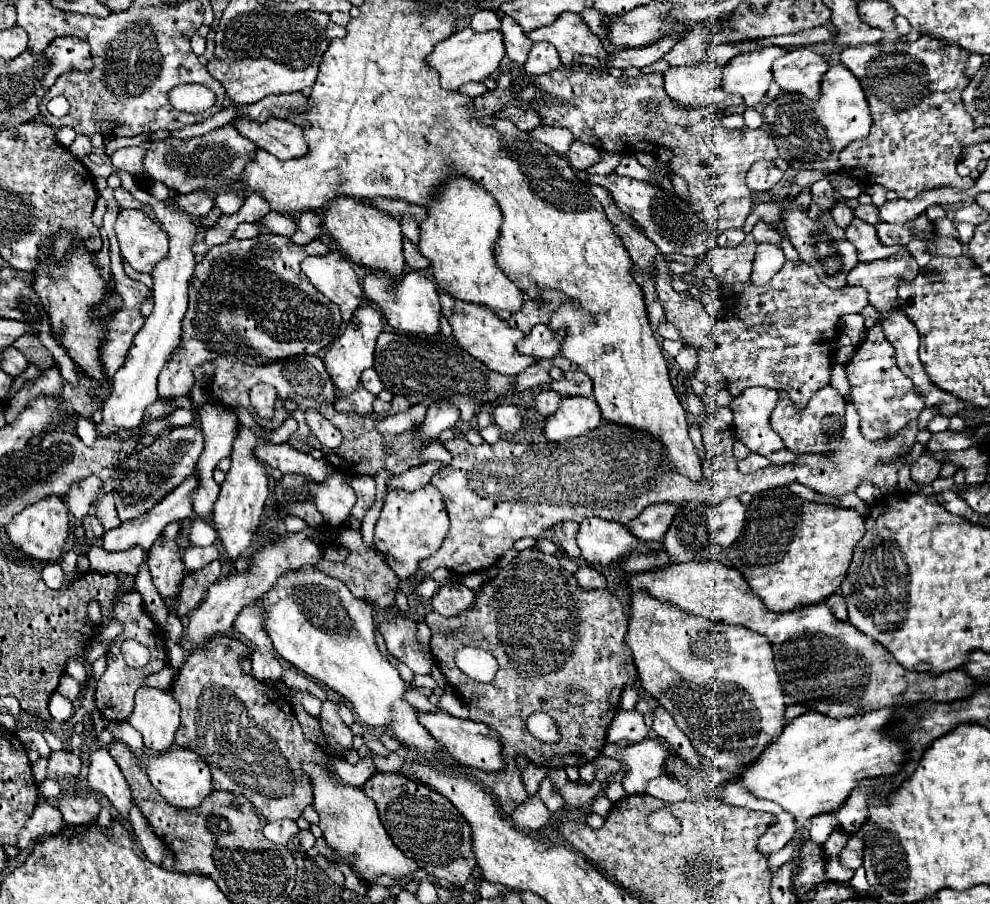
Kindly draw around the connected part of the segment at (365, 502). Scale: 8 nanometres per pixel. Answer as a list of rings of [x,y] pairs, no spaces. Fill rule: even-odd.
[[[353,476],[351,480],[351,486],[357,494],[357,502],[351,510],[351,516],[357,518],[357,520],[363,520],[365,518],[365,512],[373,506],[375,502],[375,478],[373,476]]]

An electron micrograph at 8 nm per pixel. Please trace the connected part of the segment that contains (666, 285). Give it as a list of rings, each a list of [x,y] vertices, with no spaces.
[[[751,233],[746,234],[743,242],[735,248],[723,248],[717,246],[715,250],[709,252],[709,258],[699,258],[695,268],[693,268],[693,276],[697,278],[697,284],[703,284],[705,278],[715,278],[721,284],[725,282],[732,290],[729,298],[733,297],[733,306],[727,308],[725,316],[719,320],[711,320],[711,316],[705,312],[705,306],[699,298],[693,296],[685,296],[683,292],[673,288],[673,272],[669,268],[671,260],[665,258],[663,254],[657,254],[655,258],[655,266],[657,266],[657,276],[655,276],[655,286],[657,286],[657,294],[661,298],[661,304],[665,308],[665,316],[667,320],[679,330],[683,342],[695,350],[707,350],[709,352],[708,359],[716,370],[721,370],[727,382],[727,392],[731,392],[733,396],[741,394],[745,388],[749,386],[763,386],[763,388],[773,388],[773,390],[785,390],[791,400],[799,406],[805,408],[805,404],[809,402],[809,398],[823,386],[829,384],[829,372],[831,372],[831,362],[833,358],[833,348],[837,345],[839,336],[839,320],[843,314],[849,312],[861,312],[869,300],[867,300],[867,290],[865,288],[857,288],[857,286],[843,286],[843,288],[827,288],[825,284],[821,284],[817,280],[817,274],[811,266],[807,266],[805,262],[791,262],[787,260],[783,264],[783,268],[777,272],[777,276],[773,276],[773,280],[765,286],[753,286],[751,282],[751,266],[755,257],[757,243]]]

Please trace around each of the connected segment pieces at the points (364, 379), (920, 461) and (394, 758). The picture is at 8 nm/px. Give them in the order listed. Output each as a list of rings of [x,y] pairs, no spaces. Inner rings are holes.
[[[369,368],[369,370],[365,370],[361,374],[361,384],[373,394],[379,394],[383,390],[383,382],[379,380],[379,376],[377,376],[377,372],[373,368]]]
[[[925,450],[913,464],[911,464],[911,478],[925,486],[925,484],[931,484],[937,476],[939,476],[939,470],[941,470],[941,462],[937,462],[933,458],[933,452]]]
[[[369,750],[369,756],[373,758],[377,770],[381,770],[381,772],[401,772],[405,762],[409,760],[409,750],[387,752],[387,756],[381,756],[381,754],[375,754],[373,750]]]

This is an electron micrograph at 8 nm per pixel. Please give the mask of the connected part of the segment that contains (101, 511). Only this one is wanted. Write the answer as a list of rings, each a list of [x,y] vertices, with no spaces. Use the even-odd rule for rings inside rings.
[[[111,492],[109,494],[103,494],[103,500],[97,500],[95,512],[97,512],[97,518],[101,520],[101,524],[103,524],[106,532],[117,528],[117,526],[121,526],[121,520],[117,516],[113,494]]]

